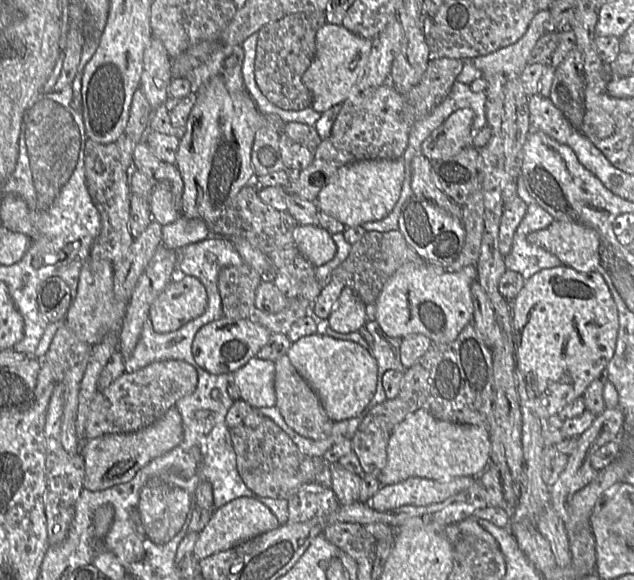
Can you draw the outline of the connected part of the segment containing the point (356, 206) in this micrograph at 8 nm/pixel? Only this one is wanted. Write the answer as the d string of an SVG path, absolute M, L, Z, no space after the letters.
M371 159L346 164L338 169L321 189L315 203L345 227L355 227L365 222L386 217L400 197L405 177L405 166L398 160Z

